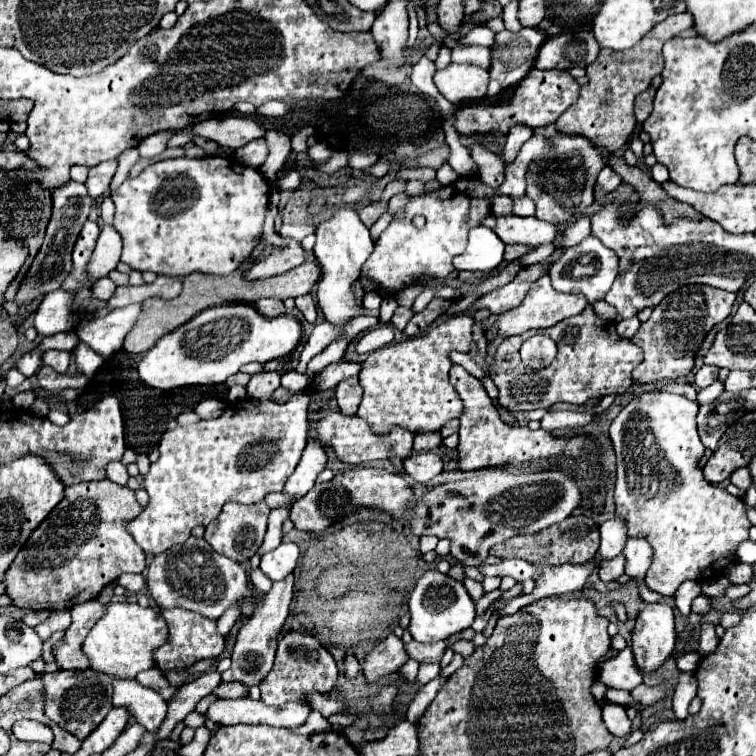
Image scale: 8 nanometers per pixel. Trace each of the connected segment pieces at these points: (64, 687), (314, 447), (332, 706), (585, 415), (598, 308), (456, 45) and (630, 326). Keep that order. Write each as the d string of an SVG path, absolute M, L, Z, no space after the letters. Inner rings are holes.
M56 671L42 673L44 683L44 715L68 733L84 741L112 709L112 677L96 671Z
M310 441L302 453L302 459L300 459L296 471L286 481L284 491L294 497L306 495L314 487L318 473L326 467L326 459L328 457L326 457L324 447L318 441Z
M310 693L310 695L304 697L304 699L306 699L306 703L308 703L312 709L318 709L324 717L342 711L340 701L336 701L336 699L328 699L326 695L320 695L320 693Z
M592 397L586 405L584 411L556 411L556 413L546 413L540 421L544 431L562 431L562 429L582 429L586 427L594 417L596 417L596 405L600 403L600 397Z
M598 301L598 303L592 303L592 309L594 313L600 317L600 319L614 319L614 307L610 307L606 301Z
M462 37L447 38L443 45L451 49L452 63L474 63L474 65L480 65L484 69L489 70L491 66L491 48L484 46L466 45L461 41Z
M632 317L632 319L624 319L624 321L616 323L616 329L618 329L618 333L620 333L622 337L630 339L630 335L640 329L640 325L642 325L640 319L638 319L638 317Z

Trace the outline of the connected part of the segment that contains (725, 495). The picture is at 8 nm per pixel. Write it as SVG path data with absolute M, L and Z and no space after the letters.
M652 391L652 393L644 393L640 397L634 397L620 413L618 417L612 421L610 425L610 439L612 439L612 445L614 445L614 451L616 451L616 467L618 467L618 473L616 473L616 491L614 491L614 499L616 499L616 517L622 517L626 519L628 523L628 535L646 535L652 549L654 549L654 561L646 573L646 579L644 583L648 585L648 589L656 591L656 593L662 593L662 595L674 595L678 585L686 579L694 579L694 581L700 581L700 579L710 579L710 577L718 577L722 573L724 567L728 567L730 563L734 563L736 555L736 545L744 539L748 539L748 529L750 529L750 521L746 517L746 505L742 499L730 495L726 489L722 487L712 487L704 475L702 475L702 469L698 469L698 461L700 457L704 455L706 447L700 443L700 437L698 437L698 431L696 431L696 411L698 411L698 403L696 401L690 401L688 397L684 395L674 395L674 393L662 393L662 391Z

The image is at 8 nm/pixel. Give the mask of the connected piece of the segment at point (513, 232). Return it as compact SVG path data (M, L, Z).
M498 217L494 231L504 243L522 243L528 247L538 247L552 243L560 235L560 227L554 223L544 223L536 217Z

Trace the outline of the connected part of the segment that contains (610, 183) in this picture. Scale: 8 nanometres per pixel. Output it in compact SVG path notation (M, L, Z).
M604 167L602 171L600 171L600 175L598 175L598 187L600 187L600 191L614 191L618 185L622 183L622 179L620 179L620 175L616 175L616 171L612 171L612 167Z

